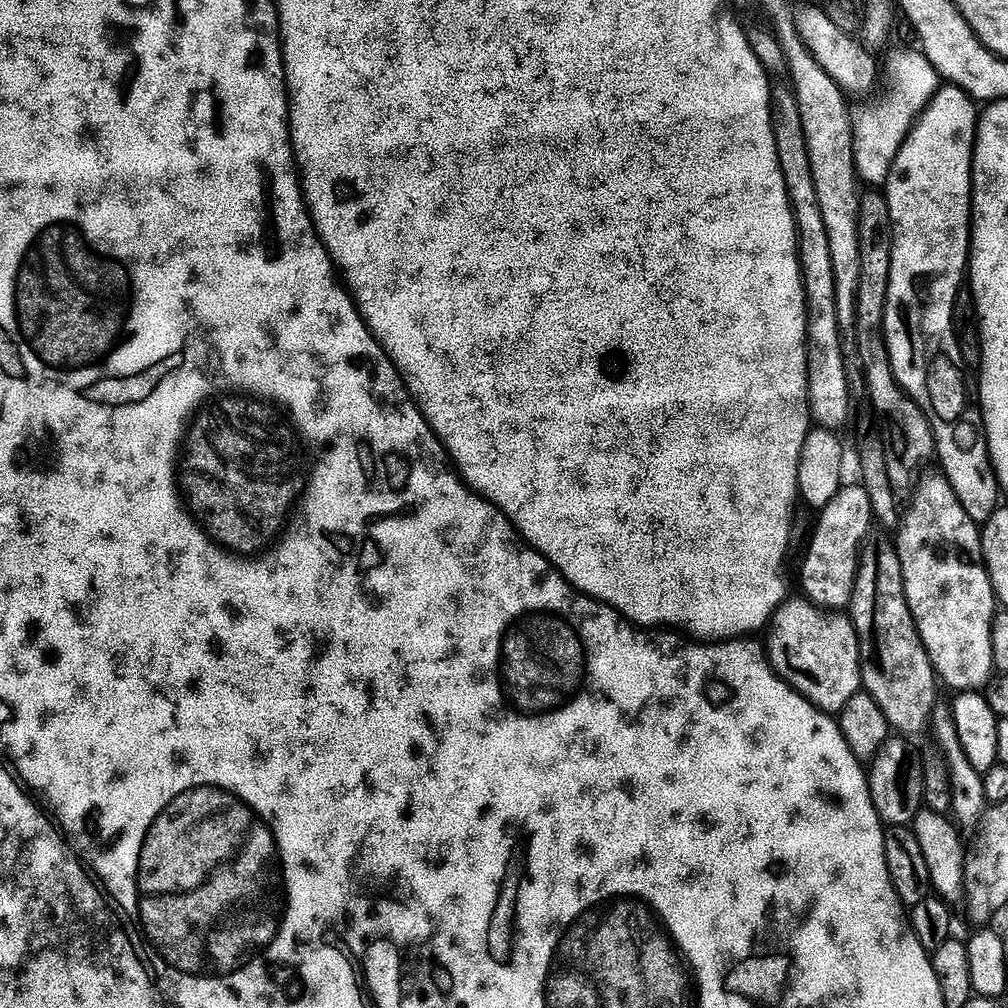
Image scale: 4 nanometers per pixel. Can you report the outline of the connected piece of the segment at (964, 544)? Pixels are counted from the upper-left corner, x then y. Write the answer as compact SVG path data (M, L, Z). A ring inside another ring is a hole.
M943 474L935 475L925 475L912 493L912 505L904 516L904 525L896 536L894 550L902 566L906 602L924 649L928 651L932 669L943 683L945 680L950 687L956 688L957 693L975 692L987 689L994 676L992 622L996 618L998 601L992 589L992 579L984 567L981 525L975 524L970 514L962 510L962 502L958 502L948 479Z

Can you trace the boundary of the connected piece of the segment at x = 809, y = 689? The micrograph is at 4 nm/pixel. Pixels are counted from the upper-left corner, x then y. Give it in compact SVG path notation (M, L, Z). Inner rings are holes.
M785 599L770 621L766 635L766 655L768 663L776 671L780 679L785 680L794 691L805 696L814 707L829 714L838 714L854 698L856 692L861 691L860 678L860 643L856 637L856 628L851 619L844 614L833 614L823 608L817 608L811 600Z

